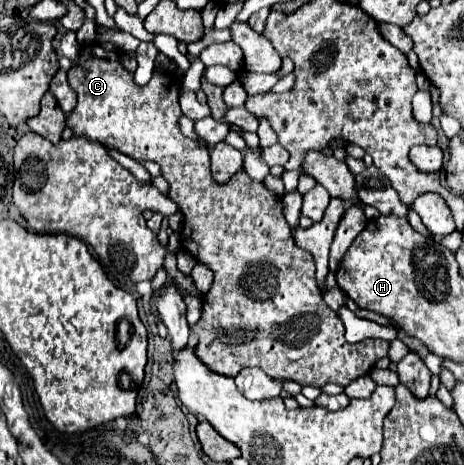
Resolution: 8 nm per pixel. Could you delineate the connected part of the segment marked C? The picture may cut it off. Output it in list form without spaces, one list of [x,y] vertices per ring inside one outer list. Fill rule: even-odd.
[[[99,43],[83,45],[79,61],[67,71],[69,85],[77,93],[77,105],[67,117],[67,127],[73,129],[75,137],[99,141],[109,149],[117,149],[127,157],[143,163],[155,161],[161,167],[161,175],[169,181],[169,197],[177,201],[185,215],[181,229],[181,245],[197,261],[205,263],[215,271],[215,281],[209,293],[203,297],[203,313],[195,325],[197,333],[197,357],[209,365],[215,373],[235,377],[245,367],[259,367],[273,379],[293,379],[301,385],[323,387],[325,383],[347,385],[387,355],[389,341],[365,339],[361,343],[345,341],[345,327],[335,311],[331,311],[315,279],[315,263],[309,253],[299,249],[293,241],[291,229],[283,217],[281,197],[269,193],[263,183],[251,181],[245,171],[235,173],[229,183],[221,185],[213,181],[209,171],[209,151],[193,139],[187,139],[179,129],[179,79],[175,73],[153,69],[153,77],[147,85],[139,87],[133,73],[125,69],[117,51],[113,57]]]

